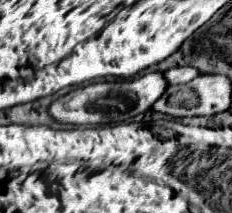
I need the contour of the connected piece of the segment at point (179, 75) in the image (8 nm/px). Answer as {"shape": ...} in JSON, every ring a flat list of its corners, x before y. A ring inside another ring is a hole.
{"shape":[[177,66,177,68,167,70,165,76,169,84,185,84,185,82,191,82,195,76,199,76,199,70,193,66]]}

